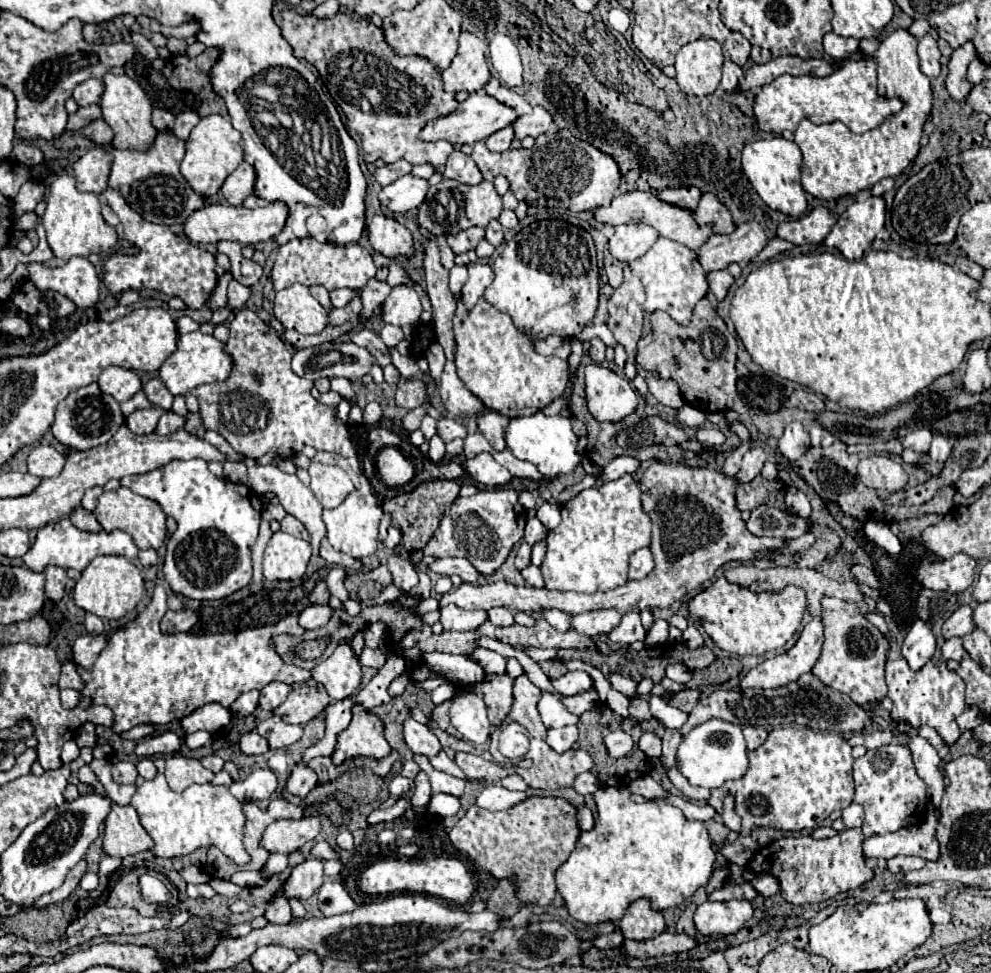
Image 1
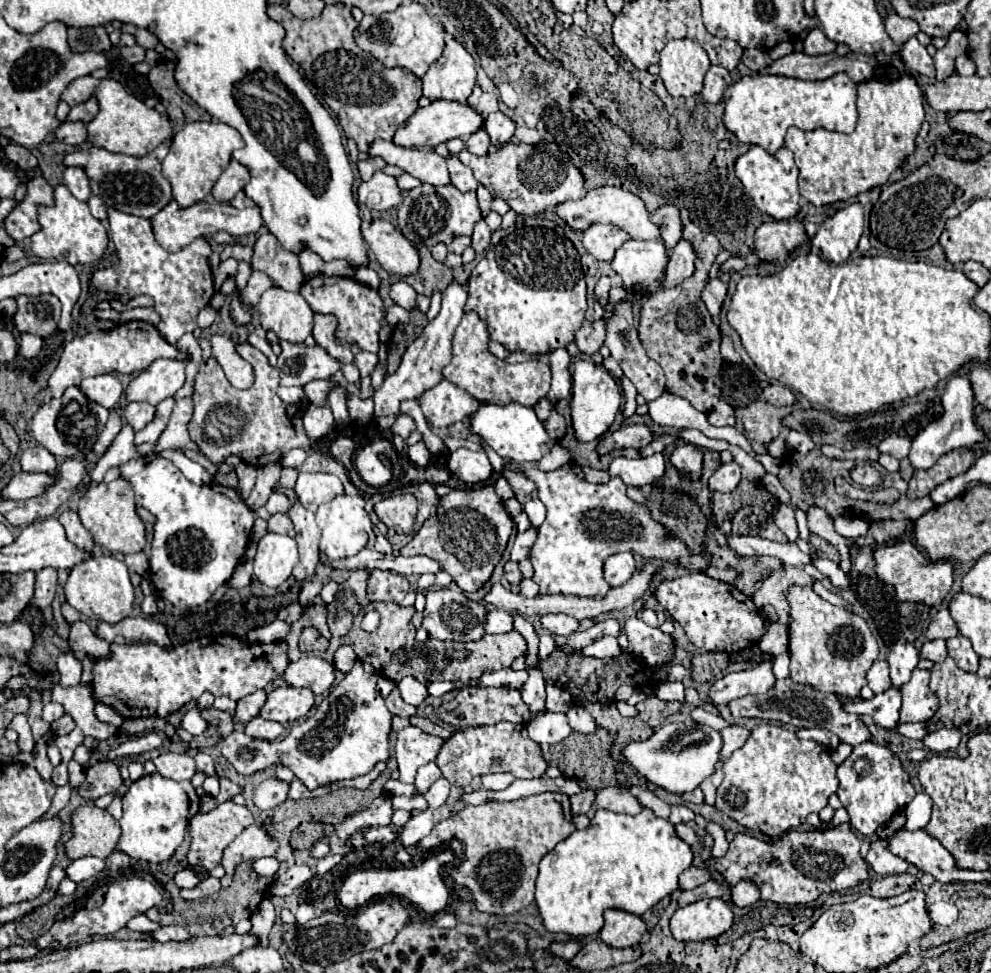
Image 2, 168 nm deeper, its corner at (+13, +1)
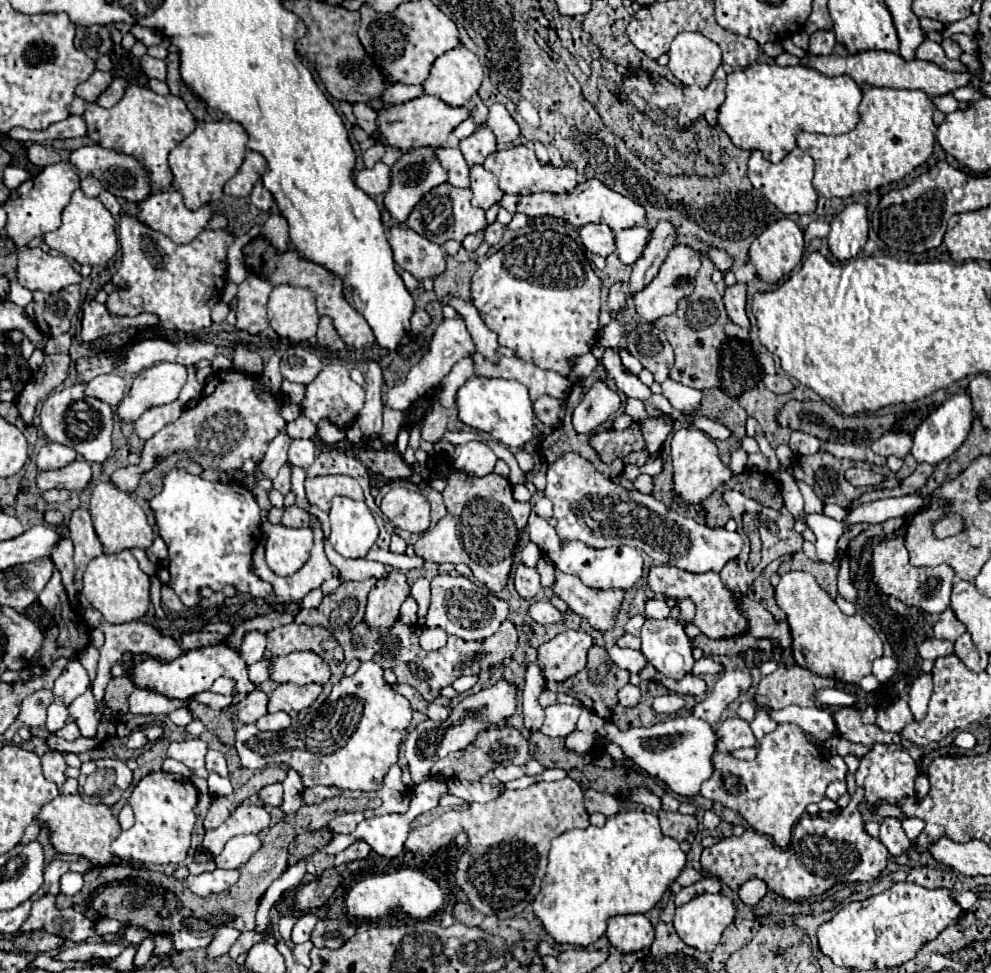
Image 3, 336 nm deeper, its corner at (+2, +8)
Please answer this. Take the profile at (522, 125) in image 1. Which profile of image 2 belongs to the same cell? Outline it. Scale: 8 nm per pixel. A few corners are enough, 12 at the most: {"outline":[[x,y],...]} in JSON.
{"outline":[[502,112],[484,118],[490,144],[500,148],[514,136],[514,122]]}

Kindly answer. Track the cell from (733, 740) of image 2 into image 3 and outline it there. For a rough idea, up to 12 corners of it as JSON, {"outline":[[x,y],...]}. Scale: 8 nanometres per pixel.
{"outline":[[725,719],[717,731],[723,753],[757,743],[749,723]]}

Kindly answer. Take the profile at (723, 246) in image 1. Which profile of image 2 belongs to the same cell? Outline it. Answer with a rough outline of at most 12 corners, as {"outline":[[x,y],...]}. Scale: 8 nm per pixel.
{"outline":[[680,240],[668,254],[660,288],[674,288],[694,274],[694,248]]}

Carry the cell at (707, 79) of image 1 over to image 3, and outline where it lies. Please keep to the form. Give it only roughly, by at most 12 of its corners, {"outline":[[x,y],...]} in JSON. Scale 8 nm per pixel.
{"outline":[[679,33],[669,69],[683,85],[705,89],[721,49],[701,33]]}

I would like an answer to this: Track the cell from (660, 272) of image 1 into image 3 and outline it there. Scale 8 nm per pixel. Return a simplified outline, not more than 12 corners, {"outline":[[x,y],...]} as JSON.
{"outline":[[649,227],[615,233],[617,255],[625,265],[641,259],[651,239]]}

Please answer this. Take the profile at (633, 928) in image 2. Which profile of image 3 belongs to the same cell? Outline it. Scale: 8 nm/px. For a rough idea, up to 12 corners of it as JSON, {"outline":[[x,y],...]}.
{"outline":[[641,913],[611,917],[605,935],[619,951],[639,951],[655,939]]}

